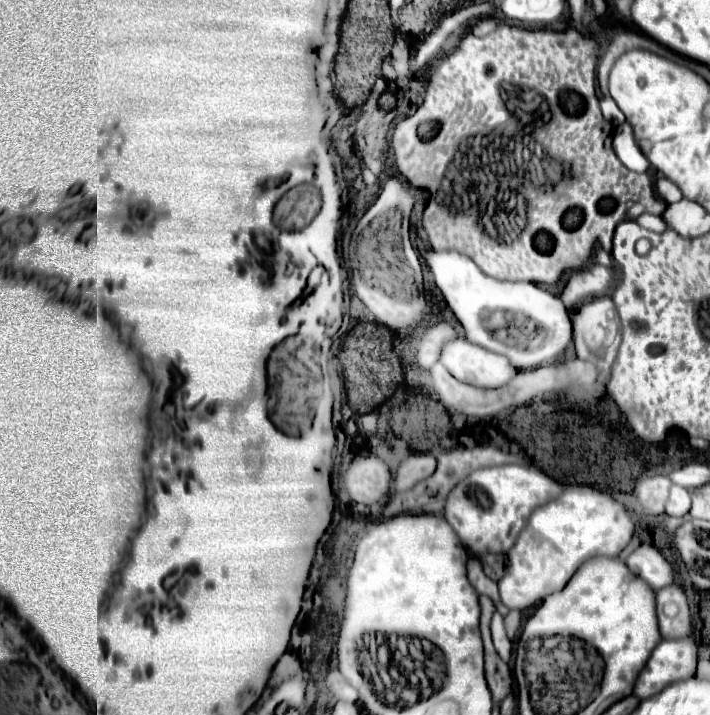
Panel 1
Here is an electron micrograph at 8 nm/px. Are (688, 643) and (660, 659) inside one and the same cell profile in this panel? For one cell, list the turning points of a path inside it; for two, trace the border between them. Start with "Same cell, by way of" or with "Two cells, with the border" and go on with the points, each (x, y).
Same cell, by way of (673, 648)

